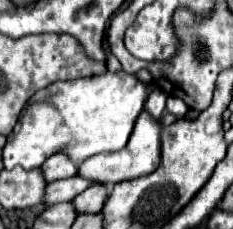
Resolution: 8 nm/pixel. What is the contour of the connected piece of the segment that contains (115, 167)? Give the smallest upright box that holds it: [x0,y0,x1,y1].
[78,112,162,184]

